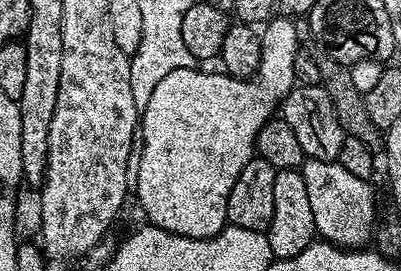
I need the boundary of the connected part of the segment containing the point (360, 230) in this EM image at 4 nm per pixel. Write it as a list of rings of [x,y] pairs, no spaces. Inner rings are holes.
[[[307,158],[301,167],[301,173],[305,180],[305,192],[309,192],[309,205],[313,207],[313,224],[315,225],[316,235],[324,242],[332,242],[334,246],[340,248],[363,248],[372,241],[375,228],[377,225],[377,214],[375,218],[375,190],[370,185],[372,184],[368,179],[361,176],[353,176],[353,172],[348,170],[339,163],[338,160],[333,162],[326,162],[325,160],[317,160],[316,158]]]

